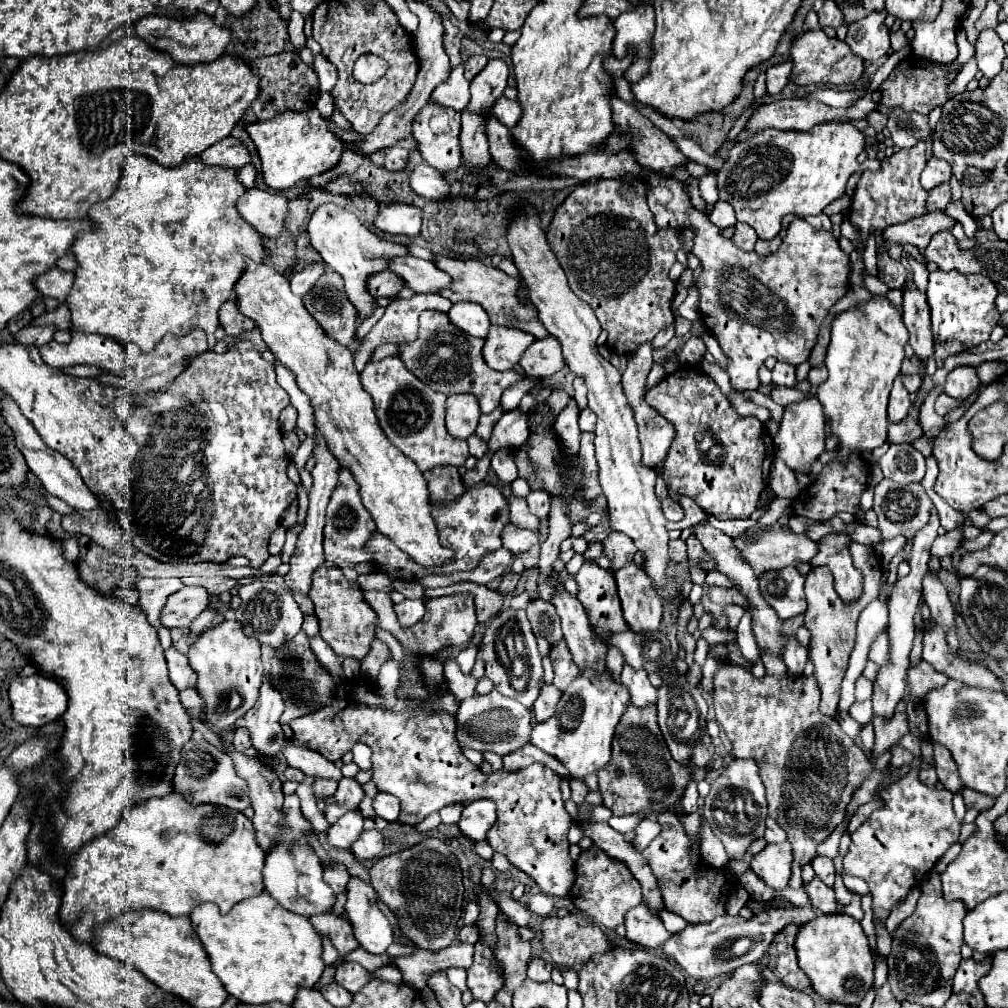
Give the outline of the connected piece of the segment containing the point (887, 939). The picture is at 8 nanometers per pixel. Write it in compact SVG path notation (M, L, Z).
M877 924L877 952L885 960L891 954L891 936L887 934L887 930L885 930L883 924Z

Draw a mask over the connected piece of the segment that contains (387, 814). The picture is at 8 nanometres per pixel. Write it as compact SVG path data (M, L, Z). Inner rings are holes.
M377 794L373 800L373 808L377 816L387 822L395 822L399 818L399 800L391 794Z

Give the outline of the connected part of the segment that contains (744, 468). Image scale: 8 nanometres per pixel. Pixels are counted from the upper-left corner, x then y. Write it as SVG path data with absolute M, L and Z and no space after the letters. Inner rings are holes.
M681 366L673 374L665 376L657 386L647 390L645 400L675 428L675 440L669 448L663 472L663 478L667 480L671 492L677 496L689 496L697 500L707 514L713 514L721 520L749 518L755 512L759 496L767 486L767 476L775 454L773 442L763 442L763 424L753 416L739 416L731 408L729 400L719 390L719 386L699 368L691 370L691 366Z

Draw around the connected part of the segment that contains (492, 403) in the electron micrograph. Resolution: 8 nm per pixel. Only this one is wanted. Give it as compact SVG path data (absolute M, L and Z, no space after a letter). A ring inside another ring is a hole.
M425 310L419 316L419 334L415 342L399 344L399 358L405 368L413 372L423 384L431 386L431 390L441 392L445 396L451 394L473 394L479 400L481 414L489 414L499 406L499 398L503 390L511 384L519 382L521 376L513 370L497 372L491 370L483 360L483 338L473 338L459 330L447 314L437 310Z

